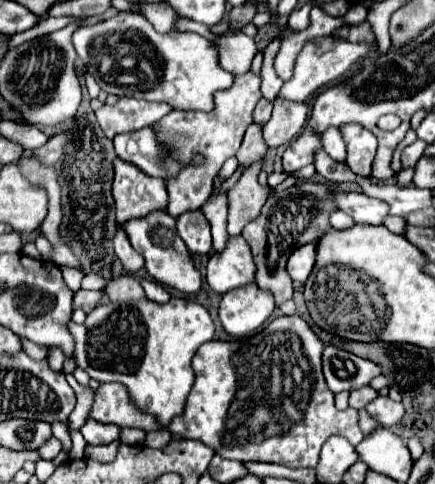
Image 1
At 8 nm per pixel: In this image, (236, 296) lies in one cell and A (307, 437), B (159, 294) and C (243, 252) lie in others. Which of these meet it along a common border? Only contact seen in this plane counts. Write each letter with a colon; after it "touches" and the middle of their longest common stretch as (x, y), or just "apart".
A: touches (259, 331)
B: apart
C: touches (239, 287)

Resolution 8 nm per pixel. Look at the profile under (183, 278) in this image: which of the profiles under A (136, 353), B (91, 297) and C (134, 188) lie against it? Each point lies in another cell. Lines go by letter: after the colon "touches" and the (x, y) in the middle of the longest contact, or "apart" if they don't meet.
A: touches (179, 293)
B: apart
C: touches (144, 215)

